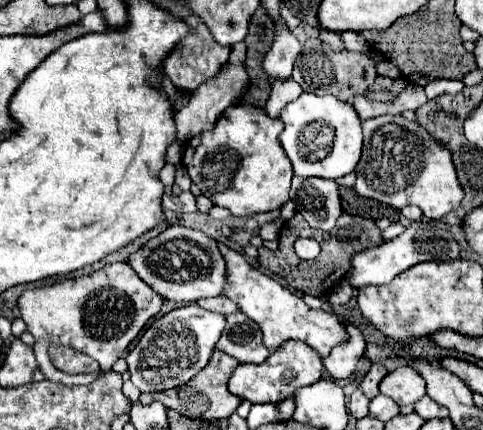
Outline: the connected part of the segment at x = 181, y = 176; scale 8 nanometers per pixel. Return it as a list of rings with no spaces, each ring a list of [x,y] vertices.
[[[183,164],[175,166],[175,184],[179,184],[181,190],[189,190],[191,188],[191,178],[189,178],[189,174],[187,174]]]

